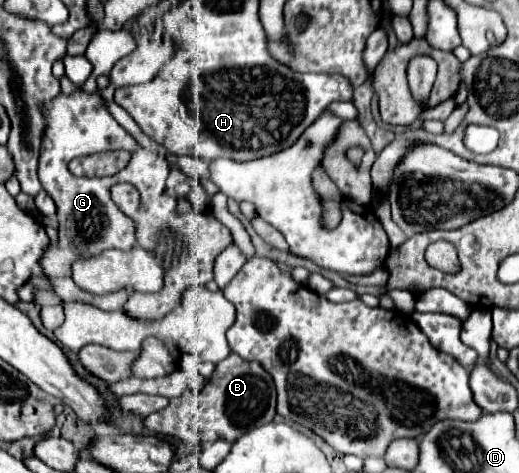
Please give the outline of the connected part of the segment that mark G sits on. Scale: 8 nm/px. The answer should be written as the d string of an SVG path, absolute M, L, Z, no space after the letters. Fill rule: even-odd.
M77 89L69 97L59 95L45 109L47 129L43 135L41 157L39 157L39 181L57 205L59 229L57 229L57 241L49 243L45 253L41 255L41 275L51 283L59 299L65 299L65 301L73 299L77 303L91 303L99 309L109 309L109 307L123 307L125 301L129 299L129 289L119 289L117 293L111 293L111 295L93 297L91 293L77 289L75 281L71 279L71 265L73 261L77 261L77 257L97 257L97 253L103 253L107 249L129 251L131 247L137 247L137 223L131 217L127 217L111 199L111 187L117 183L131 183L139 191L145 191L145 185L155 183L153 171L155 171L157 155L137 147L133 151L129 165L113 177L83 179L83 177L71 175L71 171L67 169L69 161L83 155L83 143L93 143L93 149L97 151L97 135L109 135L109 143L137 143L105 111L101 101L103 101L101 95L97 93L87 95L81 89ZM49 183L51 183L51 191L49 191ZM85 229L119 229L119 231L109 231L109 237L93 237L93 233L85 233Z

